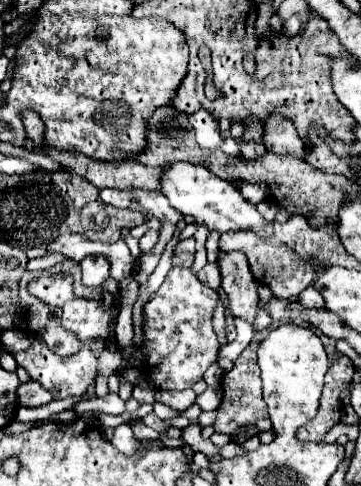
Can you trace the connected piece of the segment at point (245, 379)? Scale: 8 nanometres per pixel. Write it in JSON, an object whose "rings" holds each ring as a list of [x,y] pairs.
{"rings":[[[268,331],[254,332],[249,347],[235,361],[235,367],[231,369],[229,377],[223,379],[223,385],[221,385],[223,387],[223,401],[217,409],[217,421],[213,425],[219,433],[233,435],[239,427],[249,425],[249,423],[259,427],[261,431],[271,429],[271,419],[269,419],[265,401],[261,397],[261,377],[259,377],[259,367],[257,367],[257,347],[267,334]]]}

